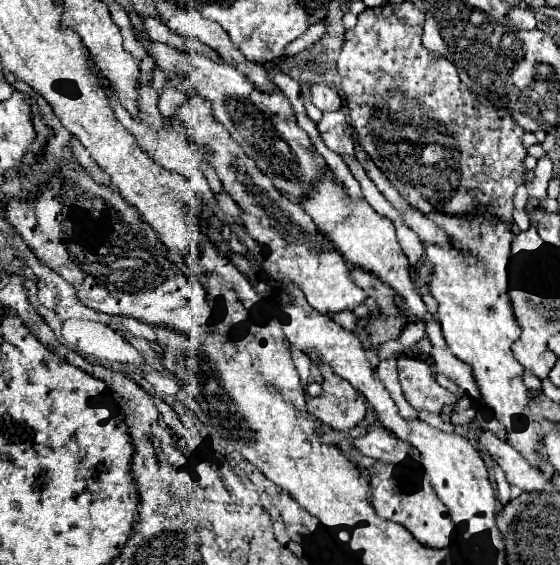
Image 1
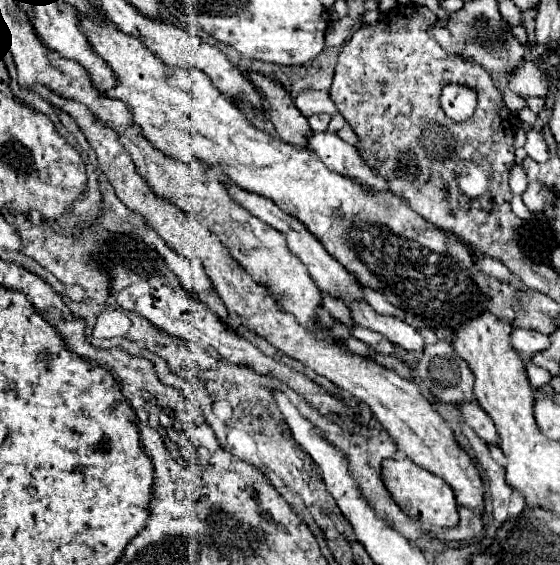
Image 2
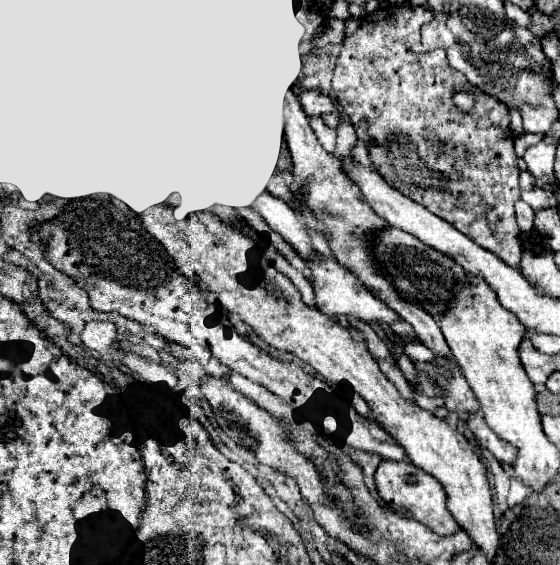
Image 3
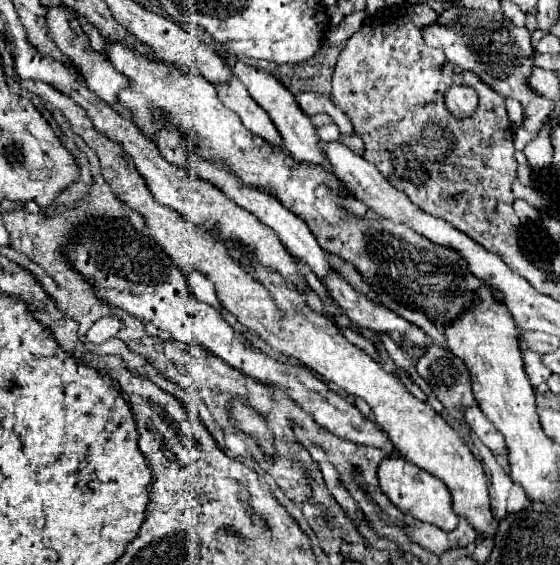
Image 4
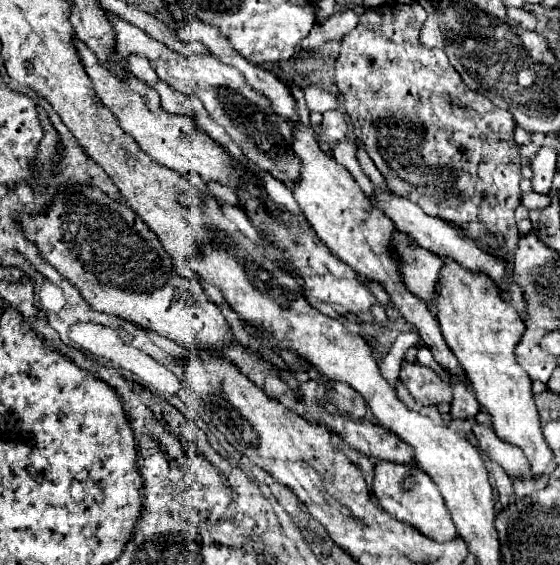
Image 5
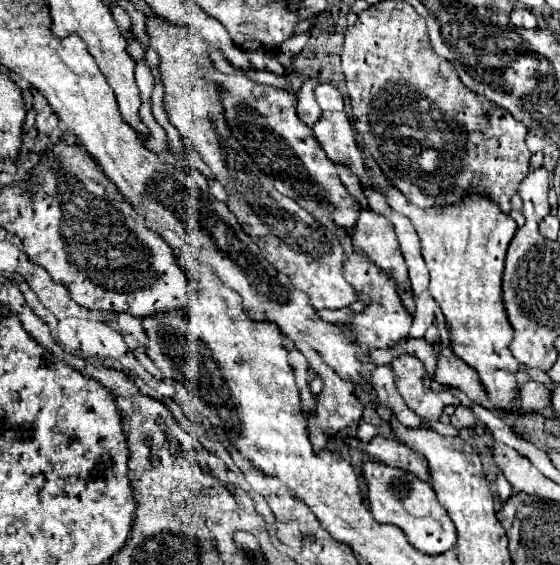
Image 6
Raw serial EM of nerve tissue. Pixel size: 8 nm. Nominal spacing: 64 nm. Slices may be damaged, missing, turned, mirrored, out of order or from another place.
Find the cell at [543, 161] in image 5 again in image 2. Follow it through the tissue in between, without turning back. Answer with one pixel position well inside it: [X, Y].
[535, 146]

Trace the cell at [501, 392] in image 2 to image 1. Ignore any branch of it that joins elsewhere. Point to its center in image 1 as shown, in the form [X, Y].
[471, 285]

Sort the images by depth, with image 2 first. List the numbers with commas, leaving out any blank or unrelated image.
2, 4, 3, 5, 1, 6

